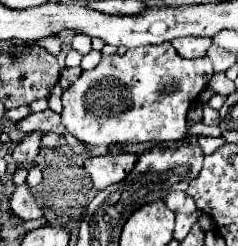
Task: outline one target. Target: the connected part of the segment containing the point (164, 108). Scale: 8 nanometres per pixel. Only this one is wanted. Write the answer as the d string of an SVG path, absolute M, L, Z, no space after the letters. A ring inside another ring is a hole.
M169 41L159 45L145 45L137 49L127 49L123 55L107 55L101 63L91 69L83 71L81 77L63 91L63 111L61 123L65 129L89 143L89 145L113 145L113 143L143 143L143 141L169 141L169 139L183 139L187 135L185 117L197 95L207 87L209 79L213 77L213 67L207 57L187 61L177 55Z

